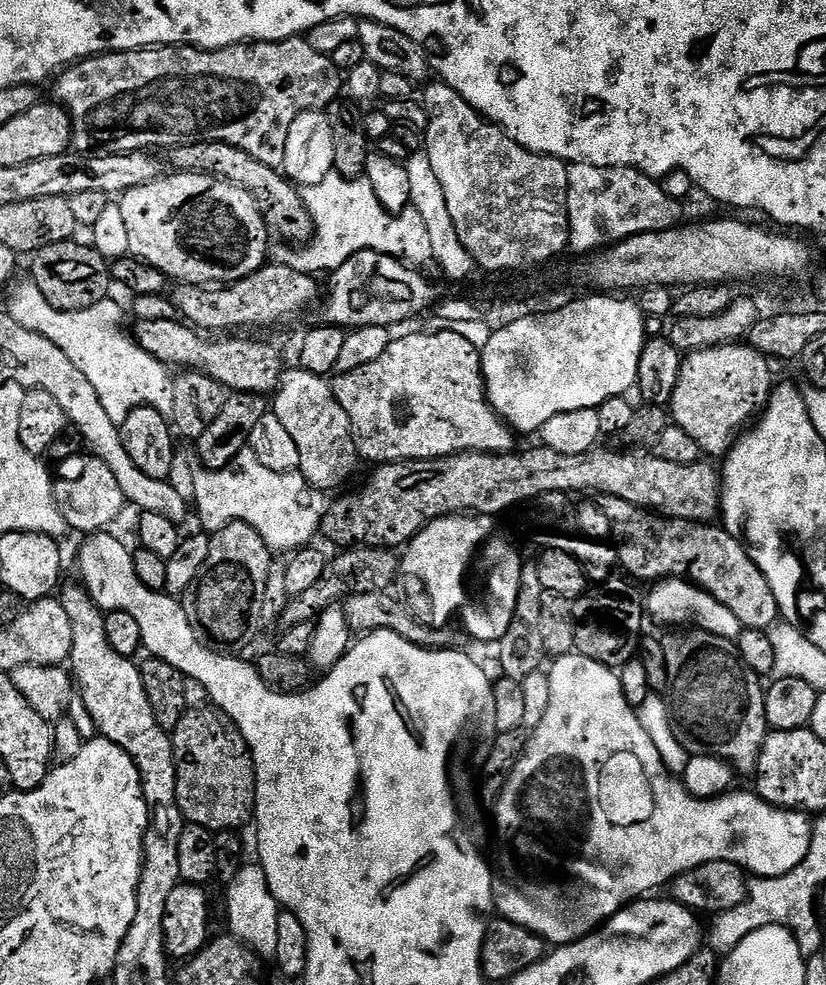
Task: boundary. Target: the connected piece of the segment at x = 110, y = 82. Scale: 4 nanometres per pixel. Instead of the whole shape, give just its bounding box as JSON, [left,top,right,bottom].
[55,36,342,170]

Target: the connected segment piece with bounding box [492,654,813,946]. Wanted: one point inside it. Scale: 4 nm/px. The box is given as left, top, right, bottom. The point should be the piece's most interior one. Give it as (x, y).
(591, 820)

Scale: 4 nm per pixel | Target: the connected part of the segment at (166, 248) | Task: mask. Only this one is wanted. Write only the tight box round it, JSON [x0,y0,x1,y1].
[119,171,270,286]

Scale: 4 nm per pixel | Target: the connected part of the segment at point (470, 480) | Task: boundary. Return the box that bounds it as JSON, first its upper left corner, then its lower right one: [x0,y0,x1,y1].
[320,446,720,550]

